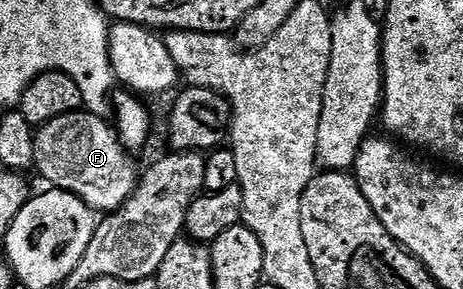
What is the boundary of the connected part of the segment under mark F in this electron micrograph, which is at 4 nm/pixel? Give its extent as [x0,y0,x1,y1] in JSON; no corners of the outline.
[33,110,139,214]

